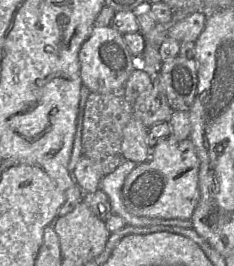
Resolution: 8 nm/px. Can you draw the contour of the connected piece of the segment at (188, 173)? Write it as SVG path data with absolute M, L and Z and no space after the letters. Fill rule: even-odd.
M190 138L162 140L150 149L148 160L138 164L125 179L122 187L125 208L136 216L191 220L200 199L199 167L200 160Z

